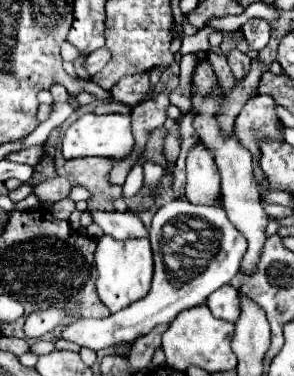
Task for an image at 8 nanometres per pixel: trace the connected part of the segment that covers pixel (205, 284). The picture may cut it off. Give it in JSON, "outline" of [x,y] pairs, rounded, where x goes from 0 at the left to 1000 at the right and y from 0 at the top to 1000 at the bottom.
{"outline":[[[619,529],[578,535],[531,561],[510,604],[510,646],[524,673],[524,747],[510,779],[435,822],[361,848],[245,854],[211,875],[211,902],[313,934],[340,934],[415,907],[449,912],[463,896],[510,886],[531,864],[592,854],[626,822],[687,811],[714,779],[748,758],[769,758],[810,726],[830,662],[844,657],[830,625],[776,588],[755,551],[653,545]]]}

